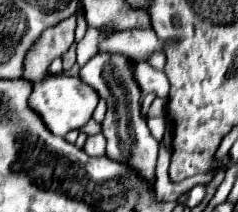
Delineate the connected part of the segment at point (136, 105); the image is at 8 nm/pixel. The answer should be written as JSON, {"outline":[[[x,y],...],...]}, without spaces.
{"outline":[[[98,53],[81,68],[81,79],[107,101],[107,115],[103,121],[103,135],[107,139],[107,157],[133,167],[133,171],[137,171],[137,177],[149,183],[149,187],[153,187],[159,141],[151,137],[147,121],[141,115],[141,89],[133,79],[133,61],[127,55]]]}

